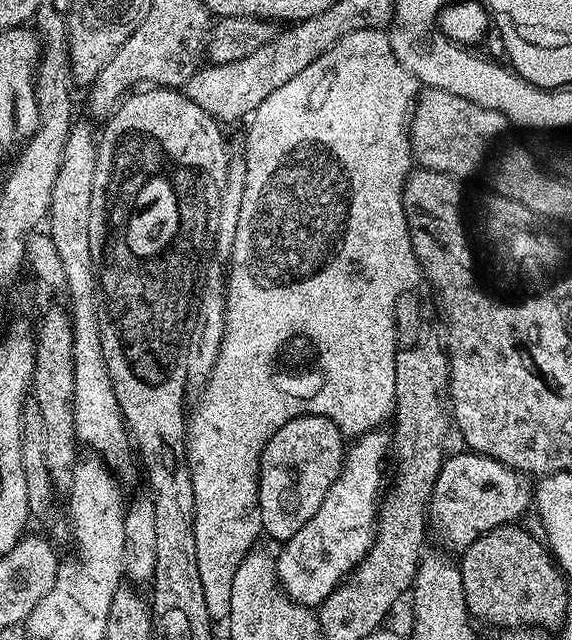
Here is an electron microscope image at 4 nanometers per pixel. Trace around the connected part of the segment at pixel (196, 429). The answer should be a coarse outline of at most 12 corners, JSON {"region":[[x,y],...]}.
{"region":[[348,33],[249,116],[188,411],[211,620],[301,415],[394,413],[420,84]]}

